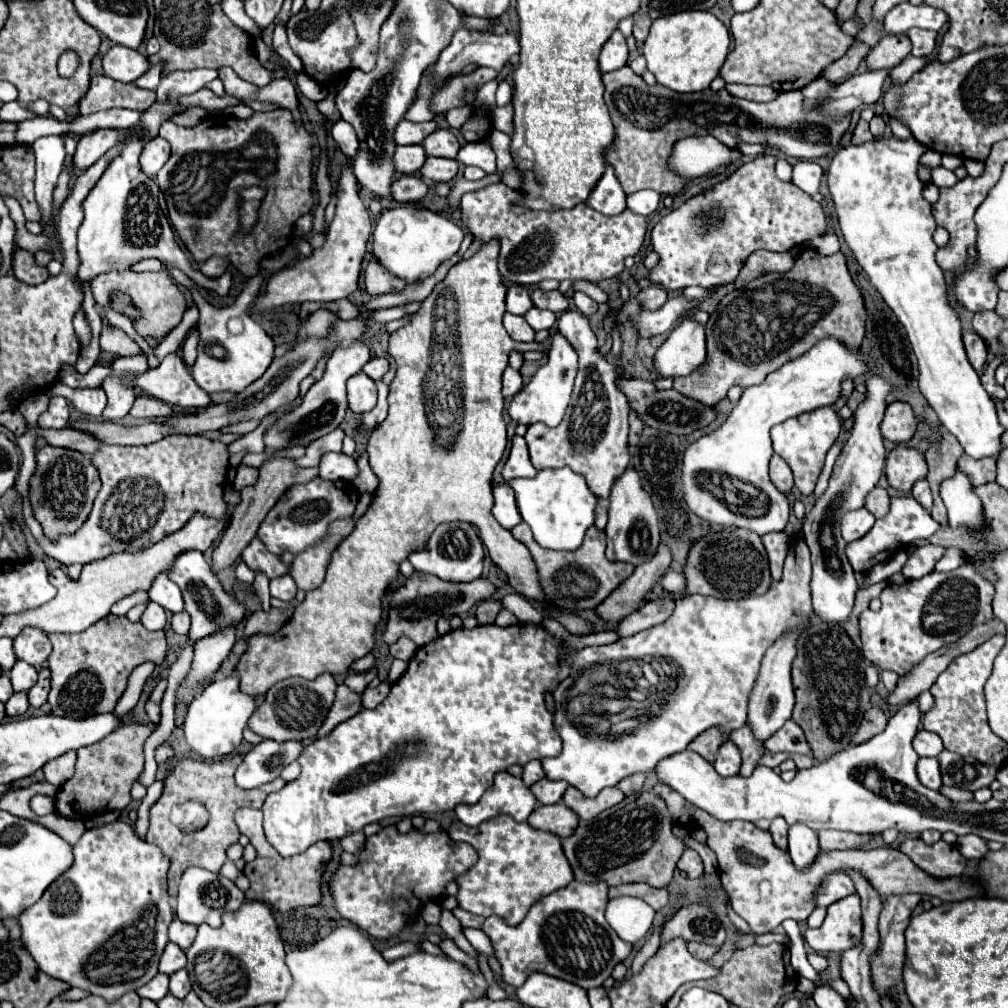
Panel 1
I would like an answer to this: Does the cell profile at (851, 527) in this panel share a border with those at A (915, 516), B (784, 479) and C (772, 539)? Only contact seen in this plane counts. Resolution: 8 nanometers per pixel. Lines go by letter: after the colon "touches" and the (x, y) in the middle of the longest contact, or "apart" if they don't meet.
A: touches (864, 534)
B: apart
C: apart

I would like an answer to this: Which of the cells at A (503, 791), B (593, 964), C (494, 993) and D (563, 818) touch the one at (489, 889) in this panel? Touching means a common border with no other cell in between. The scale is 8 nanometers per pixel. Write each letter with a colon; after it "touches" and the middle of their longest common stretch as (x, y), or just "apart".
A: touches (491, 819)
B: touches (529, 909)
C: apart
D: touches (543, 831)

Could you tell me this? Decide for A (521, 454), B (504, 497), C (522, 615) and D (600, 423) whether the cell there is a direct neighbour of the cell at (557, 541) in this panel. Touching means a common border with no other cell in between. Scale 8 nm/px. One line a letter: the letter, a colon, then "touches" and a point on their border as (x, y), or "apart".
A: touches (524, 477)
B: touches (515, 501)
C: apart
D: touches (577, 472)

